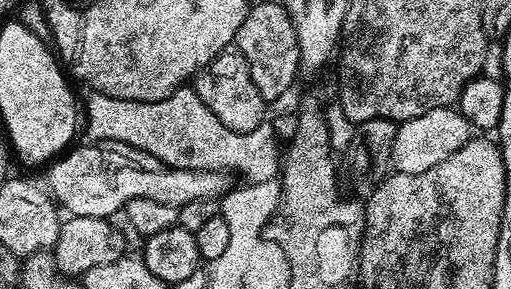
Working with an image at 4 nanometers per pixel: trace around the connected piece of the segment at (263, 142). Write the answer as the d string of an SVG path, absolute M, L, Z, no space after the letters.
M189 86L181 87L170 98L158 102L126 101L96 92L89 96L86 105L86 139L89 142L129 144L168 167L238 171L249 182L266 181L275 178L279 172L282 149L278 147L271 122L262 122L256 129L238 134L222 125Z

